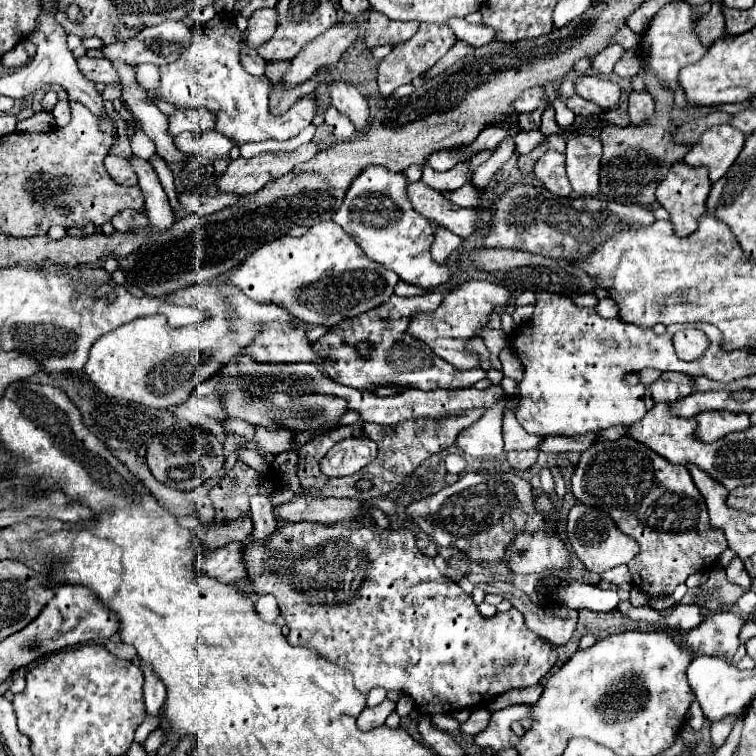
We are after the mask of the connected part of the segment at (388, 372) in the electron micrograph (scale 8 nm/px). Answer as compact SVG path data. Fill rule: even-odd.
M441 290L415 297L399 297L393 294L379 308L365 312L363 316L343 320L343 324L339 326L333 326L327 334L323 334L313 344L319 360L327 360L327 364L321 366L323 372L335 382L341 382L357 390L369 390L369 392L379 386L387 386L387 384L395 384L403 388L419 388L419 390L471 388L475 382L487 376L485 370L481 368L479 370L457 370L455 366L435 356L435 352L427 348L427 344L423 344L421 340L415 340L407 332L411 316L415 312L433 312L435 308L439 308L441 300L443 300ZM357 342L371 342L375 346L369 360L359 358L359 354L353 348Z

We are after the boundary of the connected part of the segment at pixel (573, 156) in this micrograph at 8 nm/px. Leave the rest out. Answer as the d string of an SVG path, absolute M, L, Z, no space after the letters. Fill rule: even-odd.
M591 134L569 136L567 142L567 178L579 196L595 196L599 192L599 160L601 140Z

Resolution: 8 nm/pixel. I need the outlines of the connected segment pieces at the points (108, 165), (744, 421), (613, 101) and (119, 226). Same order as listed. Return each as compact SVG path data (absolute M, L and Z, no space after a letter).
M107 156L105 158L105 170L109 172L109 176L123 186L135 186L137 184L137 176L129 164L127 158L117 158L117 156Z
M709 410L699 414L697 418L697 436L703 442L715 442L725 434L747 430L749 428L749 414L745 412L729 412L729 410Z
M581 74L575 78L575 92L601 108L617 108L621 90L615 82L603 80L595 74Z
M129 208L129 210L119 212L119 216L114 216L111 223L117 231L126 233L135 230L135 228L147 226L148 219L147 216L143 216L143 210L135 212Z

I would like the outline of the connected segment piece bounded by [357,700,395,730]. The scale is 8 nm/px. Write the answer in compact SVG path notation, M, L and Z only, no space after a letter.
M385 700L385 702L381 702L375 708L365 708L361 712L361 716L357 718L357 726L363 728L363 730L371 730L371 728L377 728L377 726L383 726L387 716L393 710L395 710L395 702L391 702L391 700Z

